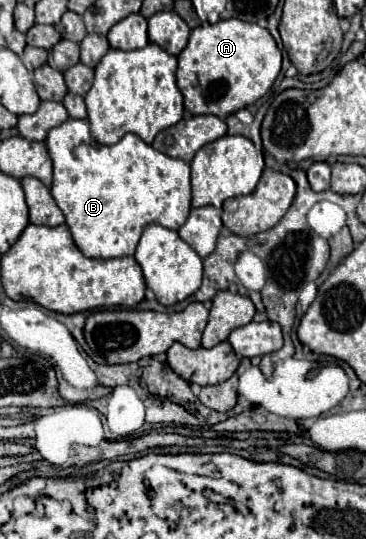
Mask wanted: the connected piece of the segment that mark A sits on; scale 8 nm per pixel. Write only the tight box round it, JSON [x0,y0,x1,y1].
[177,19,282,119]

